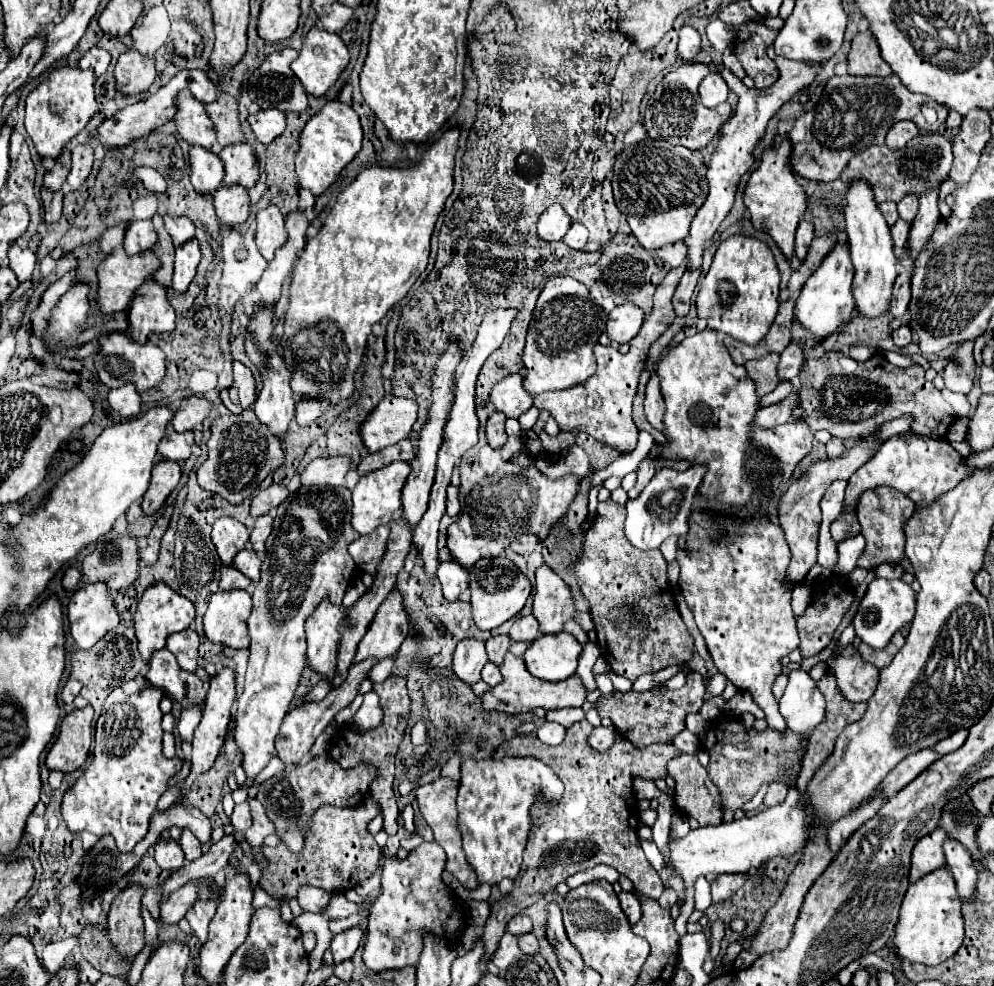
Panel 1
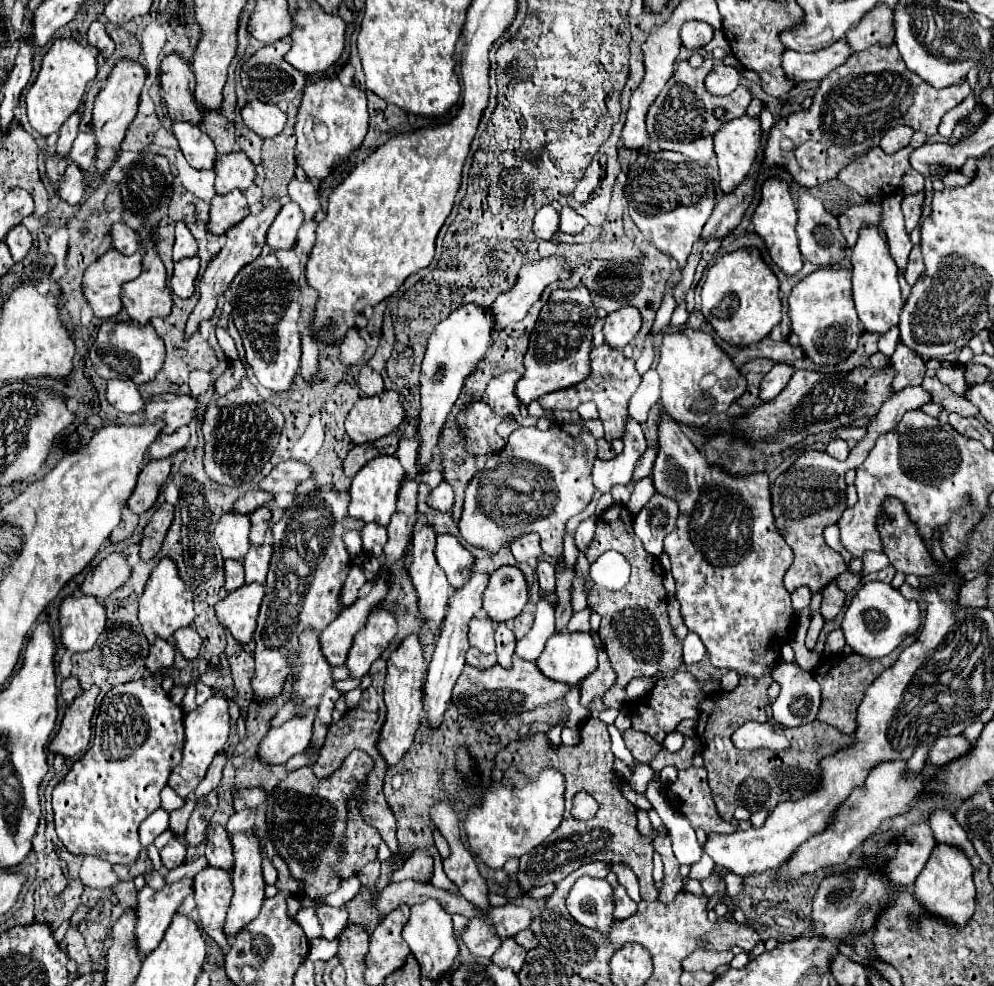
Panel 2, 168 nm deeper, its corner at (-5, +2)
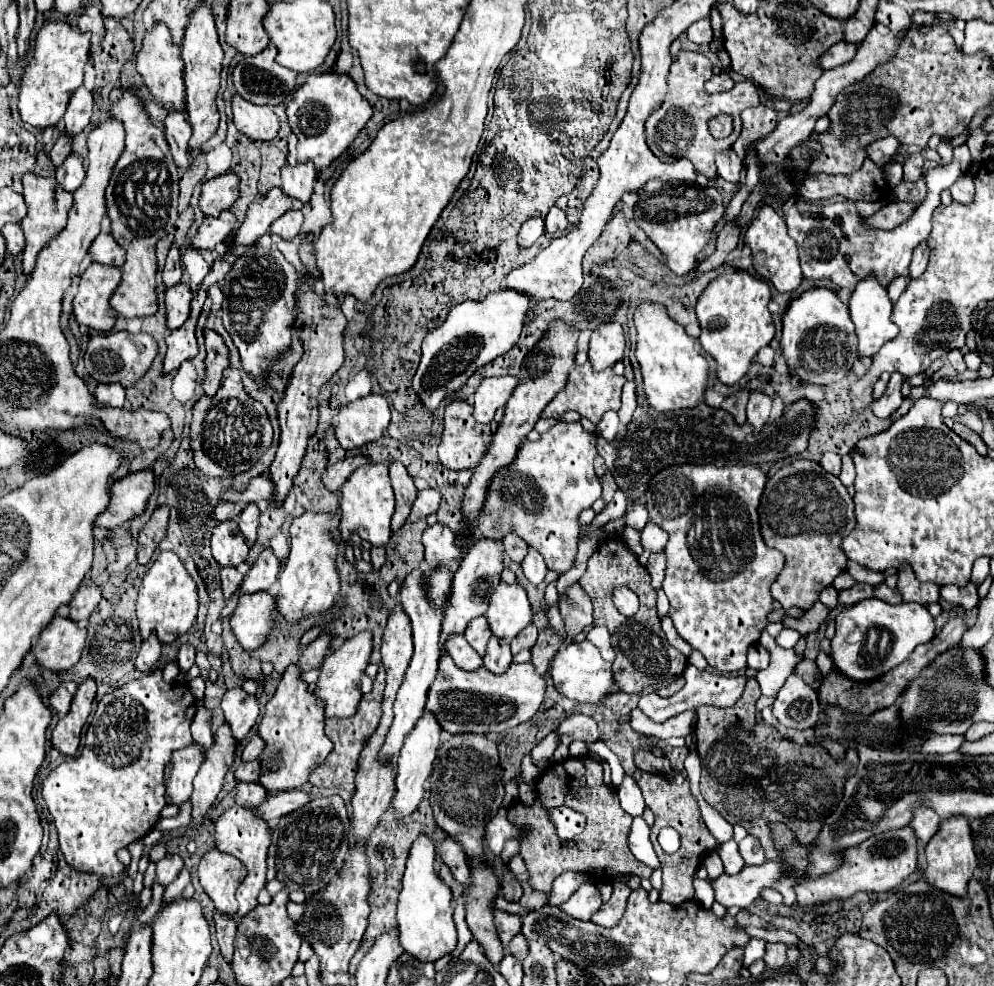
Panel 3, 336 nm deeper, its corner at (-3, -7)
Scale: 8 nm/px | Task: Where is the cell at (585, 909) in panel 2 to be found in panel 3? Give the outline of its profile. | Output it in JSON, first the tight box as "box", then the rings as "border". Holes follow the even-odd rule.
{"box":[560,883,602,921],"border":[[[584,883],[584,885],[580,885],[580,889],[568,901],[564,901],[560,905],[560,909],[574,919],[590,921],[592,915],[602,909],[600,891],[592,883]]]}

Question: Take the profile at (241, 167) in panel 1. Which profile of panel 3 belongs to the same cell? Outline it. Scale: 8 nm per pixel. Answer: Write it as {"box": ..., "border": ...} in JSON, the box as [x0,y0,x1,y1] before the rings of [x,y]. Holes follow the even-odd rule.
{"box":[200,171,240,217],"border":[[[226,171],[224,175],[208,179],[202,185],[200,195],[200,209],[204,211],[204,215],[216,217],[220,211],[230,209],[238,199],[238,183],[240,177],[234,171]]]}

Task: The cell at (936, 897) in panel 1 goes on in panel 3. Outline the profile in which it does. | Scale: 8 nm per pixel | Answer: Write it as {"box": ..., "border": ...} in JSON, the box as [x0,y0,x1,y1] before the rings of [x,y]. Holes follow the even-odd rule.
{"box":[922,817,978,899],"border":[[[952,817],[950,821],[942,821],[942,829],[934,839],[926,845],[926,867],[922,869],[924,881],[948,895],[954,895],[958,899],[968,897],[968,881],[972,879],[974,869],[978,867],[978,859],[974,853],[974,843],[970,837],[970,825],[966,819]]]}

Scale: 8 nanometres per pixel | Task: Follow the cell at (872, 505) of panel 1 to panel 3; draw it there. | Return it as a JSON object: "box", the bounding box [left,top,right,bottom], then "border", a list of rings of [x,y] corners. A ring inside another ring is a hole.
{"box":[898,565,940,605],"border":[[[910,565],[898,567],[898,591],[902,593],[904,601],[914,601],[920,605],[936,603],[940,599],[940,585],[918,581]]]}

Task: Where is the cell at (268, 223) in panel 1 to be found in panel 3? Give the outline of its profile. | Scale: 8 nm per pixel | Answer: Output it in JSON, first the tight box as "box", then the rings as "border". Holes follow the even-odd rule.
{"box":[270,211,304,241],"border":[[[288,211],[288,213],[284,213],[280,219],[276,219],[276,221],[272,223],[270,233],[282,237],[284,241],[292,241],[292,239],[300,233],[302,221],[304,221],[302,211]]]}

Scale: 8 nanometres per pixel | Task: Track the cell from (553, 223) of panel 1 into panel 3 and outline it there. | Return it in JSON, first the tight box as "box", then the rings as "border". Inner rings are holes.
{"box":[518,217,544,247],"border":[[[534,217],[534,219],[528,219],[522,225],[522,231],[518,235],[518,243],[522,247],[532,247],[542,235],[544,235],[544,219],[542,217]]]}

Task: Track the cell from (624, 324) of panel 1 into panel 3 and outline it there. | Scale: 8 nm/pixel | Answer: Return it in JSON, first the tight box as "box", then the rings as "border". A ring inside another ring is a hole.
{"box":[590,323,626,371],"border":[[[602,323],[590,339],[590,363],[596,371],[612,367],[616,361],[624,357],[626,339],[620,323]]]}

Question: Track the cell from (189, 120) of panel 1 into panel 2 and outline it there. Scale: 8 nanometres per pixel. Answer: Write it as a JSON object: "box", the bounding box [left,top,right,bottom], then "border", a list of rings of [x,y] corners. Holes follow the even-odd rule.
{"box":[160,54,202,124],"border":[[[170,54],[160,64],[160,88],[164,90],[164,102],[172,122],[196,124],[202,120],[202,112],[194,100],[194,72],[190,62],[178,54]]]}

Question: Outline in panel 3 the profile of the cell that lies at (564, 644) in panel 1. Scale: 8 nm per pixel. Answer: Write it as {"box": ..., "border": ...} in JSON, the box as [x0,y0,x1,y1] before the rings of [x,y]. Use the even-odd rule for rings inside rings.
{"box":[550,641,616,703],"border":[[[572,641],[568,645],[562,645],[550,663],[550,675],[552,675],[554,687],[562,695],[580,703],[598,703],[608,693],[616,693],[612,683],[610,663],[606,663],[600,657],[598,649],[590,641]]]}

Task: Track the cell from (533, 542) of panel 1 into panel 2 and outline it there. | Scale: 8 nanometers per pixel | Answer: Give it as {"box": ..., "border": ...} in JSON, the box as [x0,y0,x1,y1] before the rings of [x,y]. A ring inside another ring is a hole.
{"box":[510,534,542,564],"border":[[[536,534],[518,536],[516,540],[510,542],[510,550],[512,550],[512,554],[514,554],[514,558],[518,562],[534,564],[540,558],[540,554],[542,554],[540,538]]]}

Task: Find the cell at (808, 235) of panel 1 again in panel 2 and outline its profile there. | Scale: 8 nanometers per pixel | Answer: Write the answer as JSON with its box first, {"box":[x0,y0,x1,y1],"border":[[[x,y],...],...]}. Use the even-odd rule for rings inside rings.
{"box":[796,188,846,266],"border":[[[800,188],[800,192],[798,192],[796,210],[798,210],[796,232],[800,238],[800,252],[802,252],[804,260],[808,260],[810,264],[816,264],[816,266],[830,266],[830,264],[836,264],[836,260],[842,262],[846,258],[846,244],[844,244],[844,236],[838,226],[838,218],[832,212],[828,212],[824,208],[824,204],[804,188]]]}

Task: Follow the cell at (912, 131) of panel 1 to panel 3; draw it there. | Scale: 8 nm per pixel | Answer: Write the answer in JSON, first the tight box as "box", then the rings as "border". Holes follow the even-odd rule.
{"box":[868,137,898,165],"border":[[[884,137],[884,139],[878,139],[874,141],[872,145],[868,145],[868,157],[872,161],[876,161],[876,165],[886,165],[892,155],[896,153],[898,149],[898,139],[896,137]]]}

